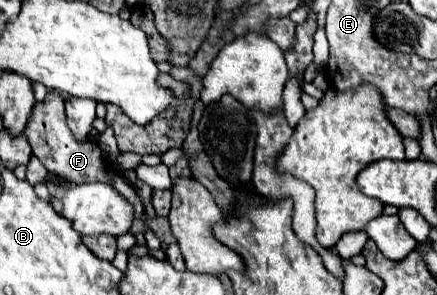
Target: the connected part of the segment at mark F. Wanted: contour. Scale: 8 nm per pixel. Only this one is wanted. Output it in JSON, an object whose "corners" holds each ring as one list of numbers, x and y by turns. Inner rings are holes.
{"corners":[[50,91,44,99,44,103,34,105,32,117,24,129,32,153,44,163,44,167,56,175,62,177,68,183,90,183,90,181,100,181,106,185,112,185,112,177,118,173,112,163,104,159,104,153,96,141,78,141,72,131,66,125,66,113,64,113,64,99,60,93]]}

